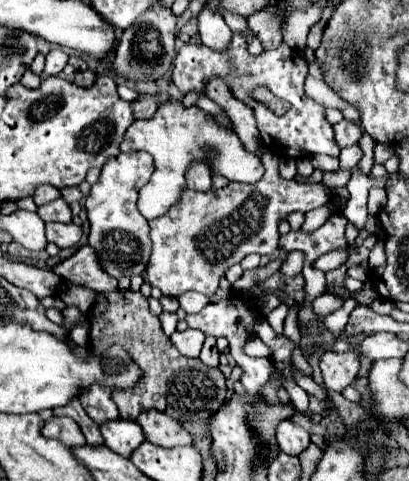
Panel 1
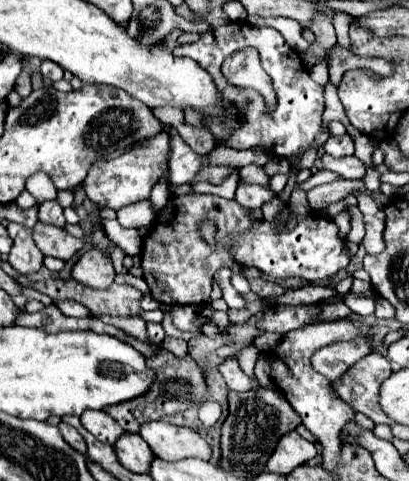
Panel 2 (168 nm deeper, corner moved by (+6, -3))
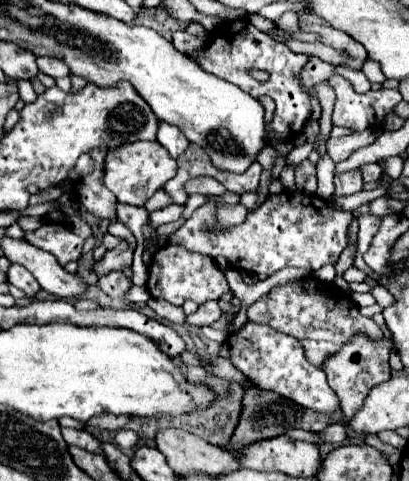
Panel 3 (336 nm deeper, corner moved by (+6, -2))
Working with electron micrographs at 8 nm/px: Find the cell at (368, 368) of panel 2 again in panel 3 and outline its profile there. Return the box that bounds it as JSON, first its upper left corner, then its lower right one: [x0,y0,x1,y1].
[323,334,391,418]

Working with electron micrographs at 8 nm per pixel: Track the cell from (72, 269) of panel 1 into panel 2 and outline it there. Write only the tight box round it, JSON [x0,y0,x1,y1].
[71,249,115,289]

